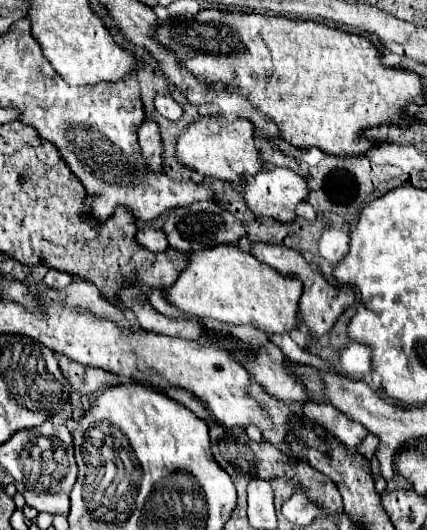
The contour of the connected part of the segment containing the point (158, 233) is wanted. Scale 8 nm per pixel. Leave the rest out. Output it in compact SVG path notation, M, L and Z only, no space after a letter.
M154 228L138 230L136 240L138 240L144 248L148 248L150 252L164 252L164 250L168 248L168 242L166 242L162 230L154 230Z

